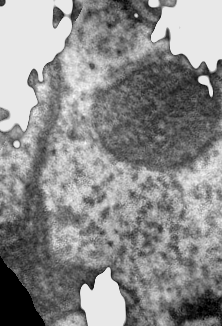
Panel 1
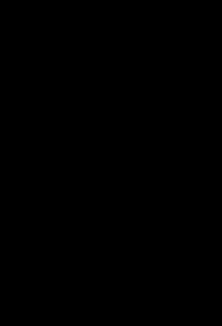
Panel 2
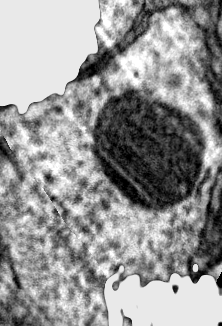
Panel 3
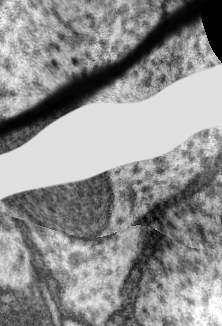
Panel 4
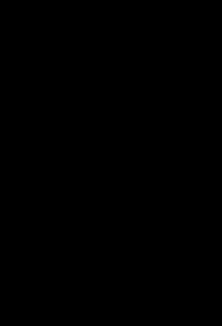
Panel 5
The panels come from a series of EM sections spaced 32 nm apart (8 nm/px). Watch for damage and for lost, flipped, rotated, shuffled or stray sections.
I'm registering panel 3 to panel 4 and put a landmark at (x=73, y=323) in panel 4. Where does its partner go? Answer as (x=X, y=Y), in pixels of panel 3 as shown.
(x=195, y=19)

